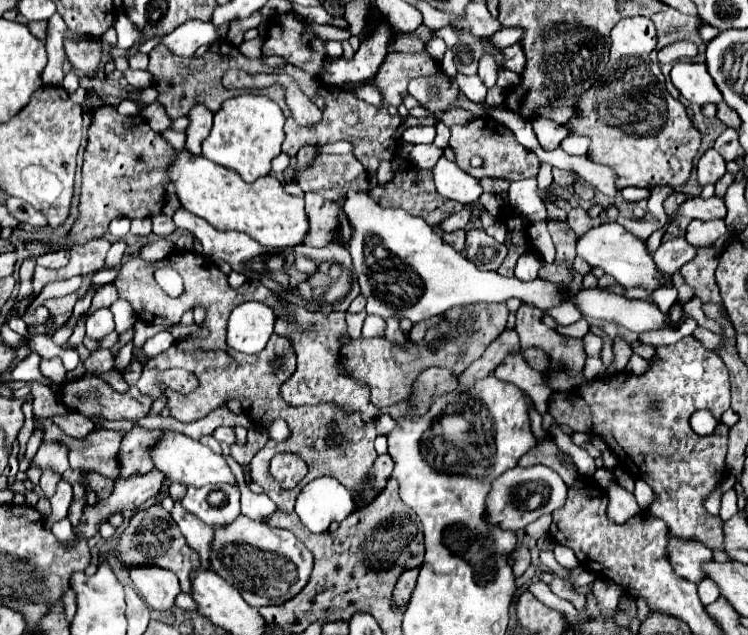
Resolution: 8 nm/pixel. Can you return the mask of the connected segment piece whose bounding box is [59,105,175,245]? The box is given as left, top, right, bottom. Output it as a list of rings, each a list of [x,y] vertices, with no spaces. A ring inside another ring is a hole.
[[[105,105],[105,107],[99,107],[95,113],[93,113],[93,123],[89,127],[89,141],[87,141],[87,149],[85,149],[85,161],[83,161],[83,187],[81,187],[81,219],[75,223],[73,231],[71,231],[71,237],[69,241],[63,241],[59,245],[65,245],[65,243],[87,243],[91,239],[99,239],[107,233],[109,229],[109,223],[117,217],[129,217],[129,219],[135,219],[135,217],[153,217],[157,213],[161,213],[163,209],[163,203],[165,203],[165,189],[167,189],[167,165],[171,165],[171,157],[175,157],[175,149],[161,137],[161,133],[155,133],[147,121],[141,117],[141,115],[133,115],[133,117],[123,117],[117,113],[115,107],[111,105]]]

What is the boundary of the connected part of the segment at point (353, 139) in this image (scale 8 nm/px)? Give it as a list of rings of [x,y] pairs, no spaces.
[[[297,71],[297,77],[293,77],[293,81],[299,85],[299,89],[319,107],[319,111],[323,113],[323,119],[311,127],[303,127],[299,125],[291,113],[287,103],[283,101],[283,93],[285,89],[281,85],[271,85],[265,89],[259,89],[257,93],[273,99],[285,113],[287,123],[285,123],[285,141],[283,141],[283,153],[289,157],[295,157],[301,145],[325,145],[325,143],[335,143],[335,141],[349,141],[353,145],[353,153],[355,157],[363,163],[365,171],[373,177],[377,173],[377,167],[381,161],[391,161],[391,155],[395,153],[395,139],[393,139],[397,128],[402,123],[401,117],[391,117],[387,107],[371,107],[367,103],[363,103],[361,99],[357,99],[353,93],[343,91],[343,89],[327,89],[327,85],[319,85],[315,83],[315,77],[309,77],[305,71]]]

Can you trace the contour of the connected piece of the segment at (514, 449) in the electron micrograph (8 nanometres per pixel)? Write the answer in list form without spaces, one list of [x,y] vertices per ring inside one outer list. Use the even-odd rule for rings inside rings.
[[[487,375],[483,381],[477,381],[471,387],[471,397],[479,397],[479,401],[491,409],[491,421],[495,421],[495,457],[491,457],[491,469],[487,469],[487,477],[491,473],[505,473],[507,469],[517,467],[519,457],[535,447],[529,423],[529,409],[533,405],[531,399],[517,385],[505,383],[495,375]]]

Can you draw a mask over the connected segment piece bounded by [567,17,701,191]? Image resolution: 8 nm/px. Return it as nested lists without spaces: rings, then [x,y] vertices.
[[[647,17],[621,19],[611,31],[611,57],[603,81],[599,81],[579,97],[579,101],[575,103],[575,107],[579,109],[579,117],[567,123],[571,127],[571,133],[585,135],[591,139],[587,155],[595,163],[603,163],[615,169],[619,191],[629,185],[645,187],[649,191],[661,185],[671,185],[675,189],[683,187],[691,175],[693,159],[701,145],[701,135],[695,129],[693,121],[689,119],[685,107],[667,93],[661,69],[657,63],[651,61],[651,51],[655,49],[655,45],[657,35],[651,19]]]

